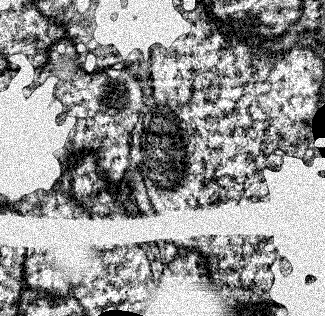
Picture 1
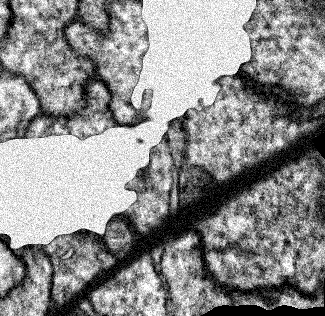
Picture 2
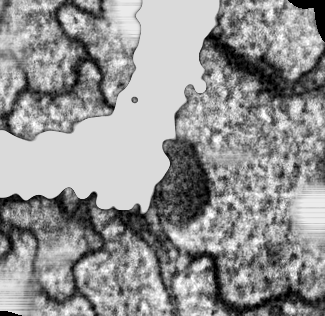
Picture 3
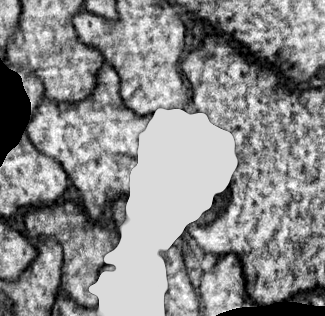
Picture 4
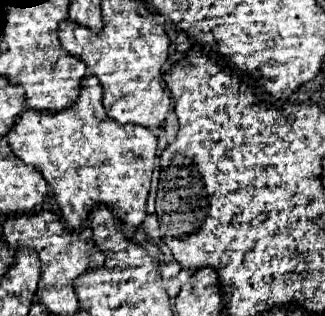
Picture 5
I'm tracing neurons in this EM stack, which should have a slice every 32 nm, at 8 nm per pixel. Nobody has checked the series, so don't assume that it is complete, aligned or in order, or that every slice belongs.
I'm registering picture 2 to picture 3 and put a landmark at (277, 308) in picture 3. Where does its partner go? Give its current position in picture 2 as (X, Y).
(273, 299)

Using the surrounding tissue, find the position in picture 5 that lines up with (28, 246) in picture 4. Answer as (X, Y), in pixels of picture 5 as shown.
(5, 251)

